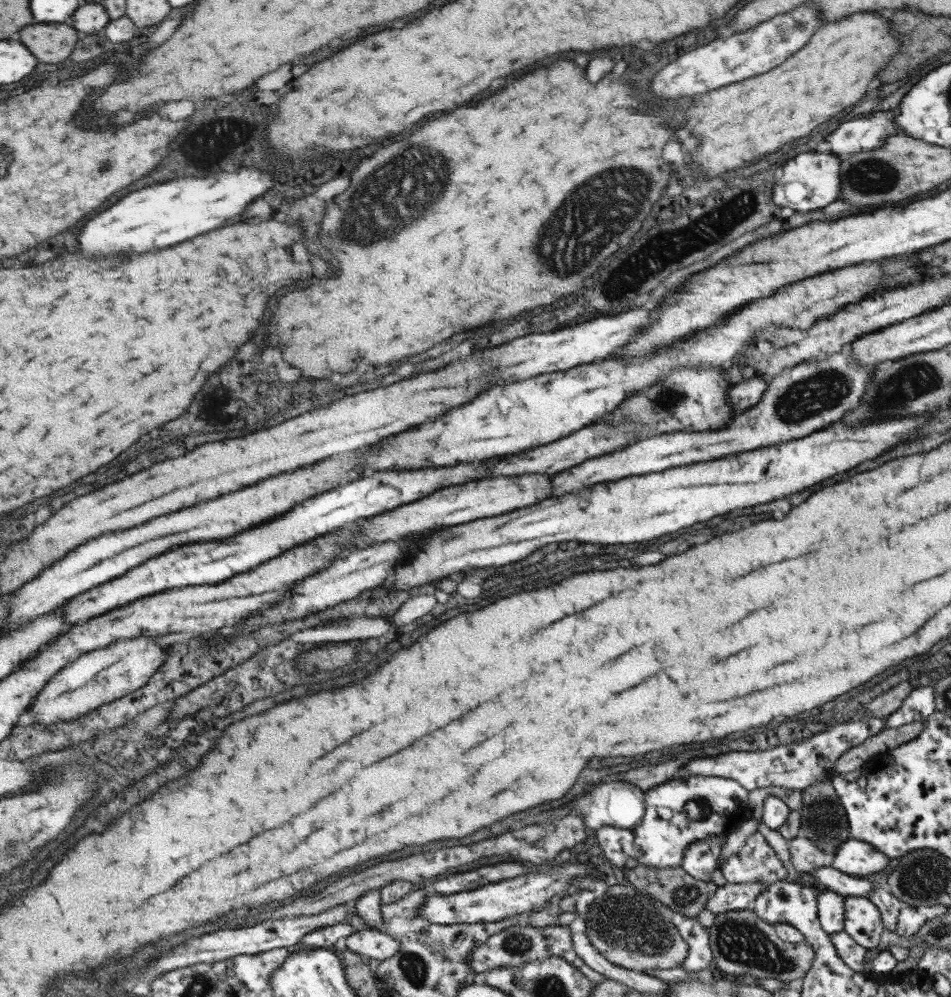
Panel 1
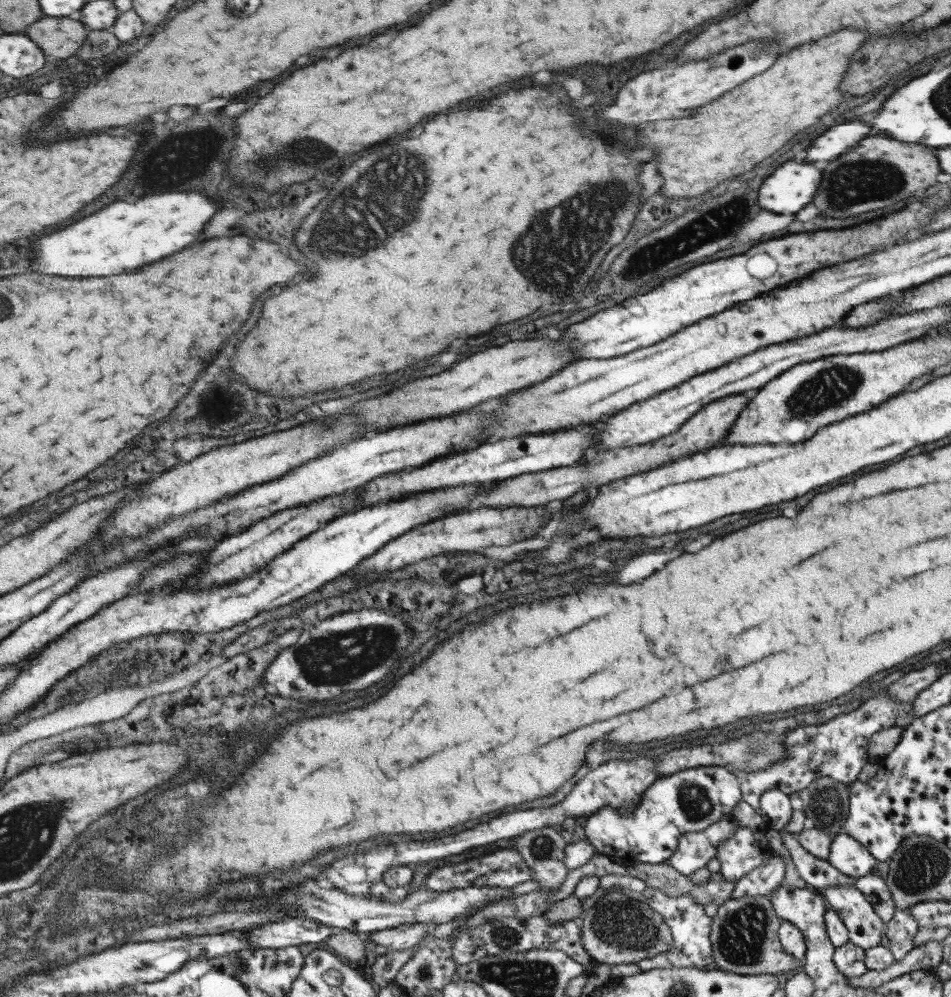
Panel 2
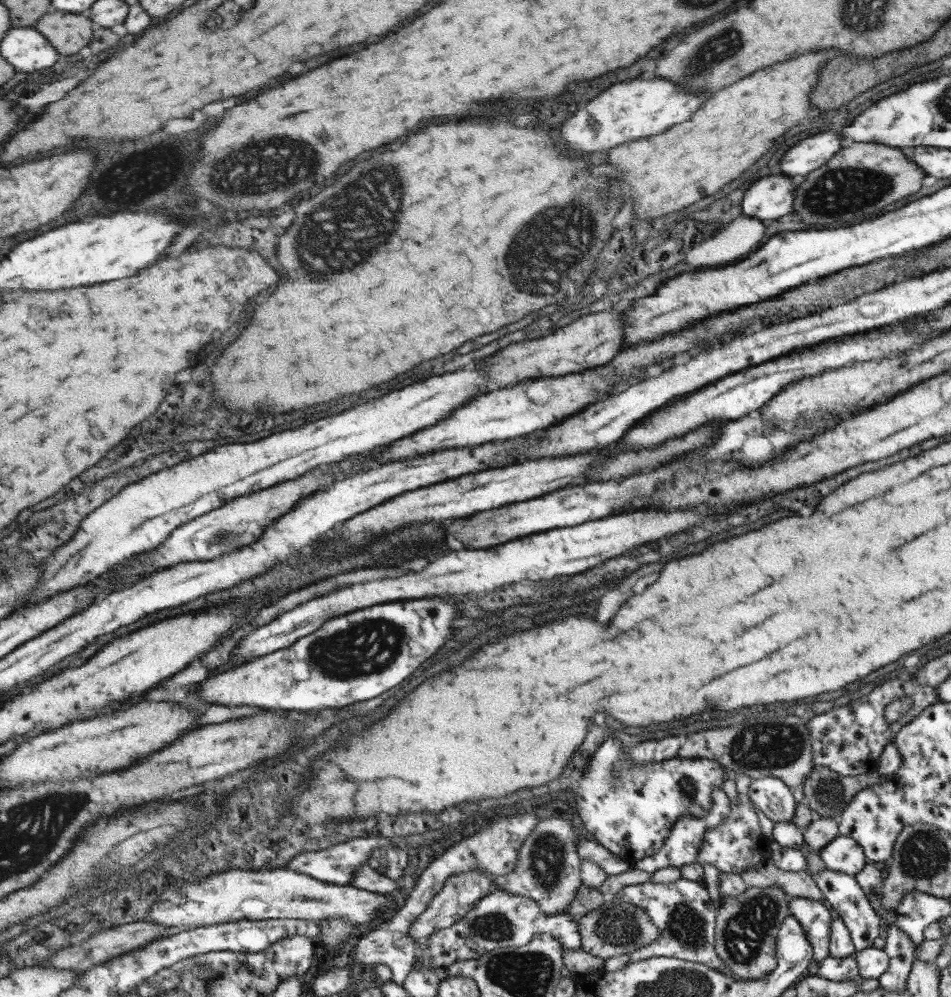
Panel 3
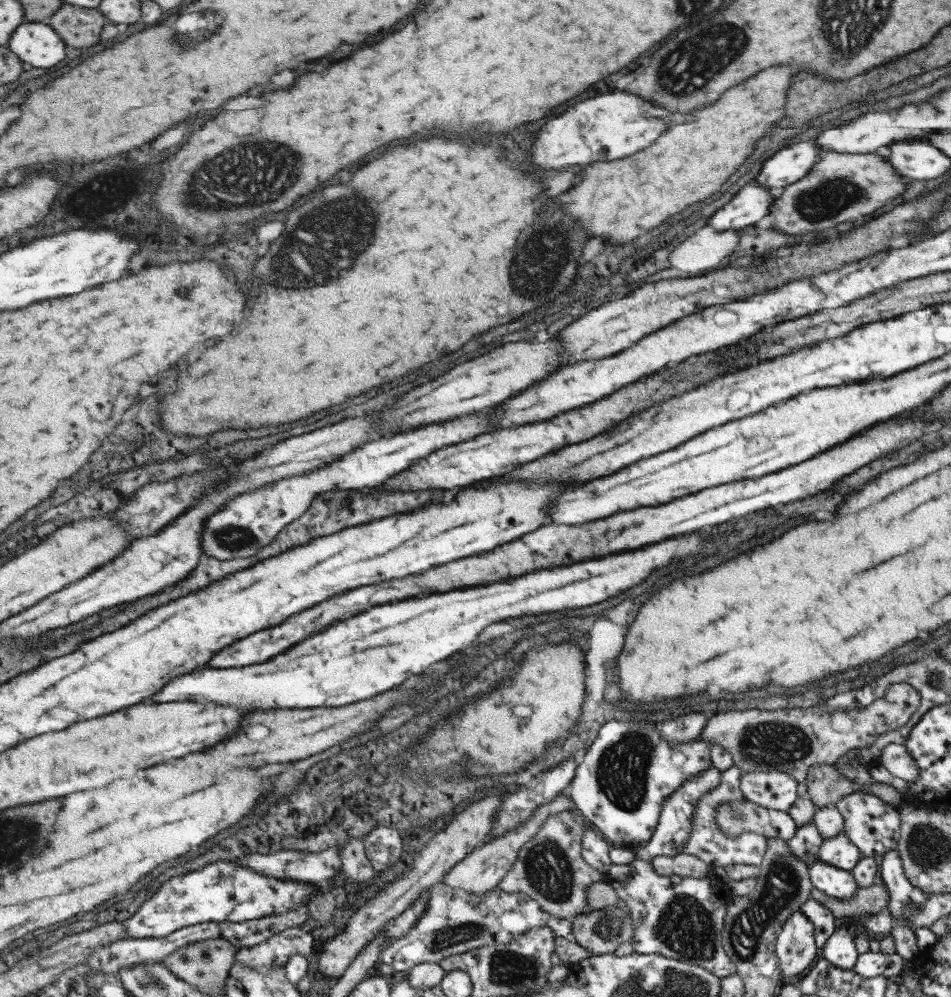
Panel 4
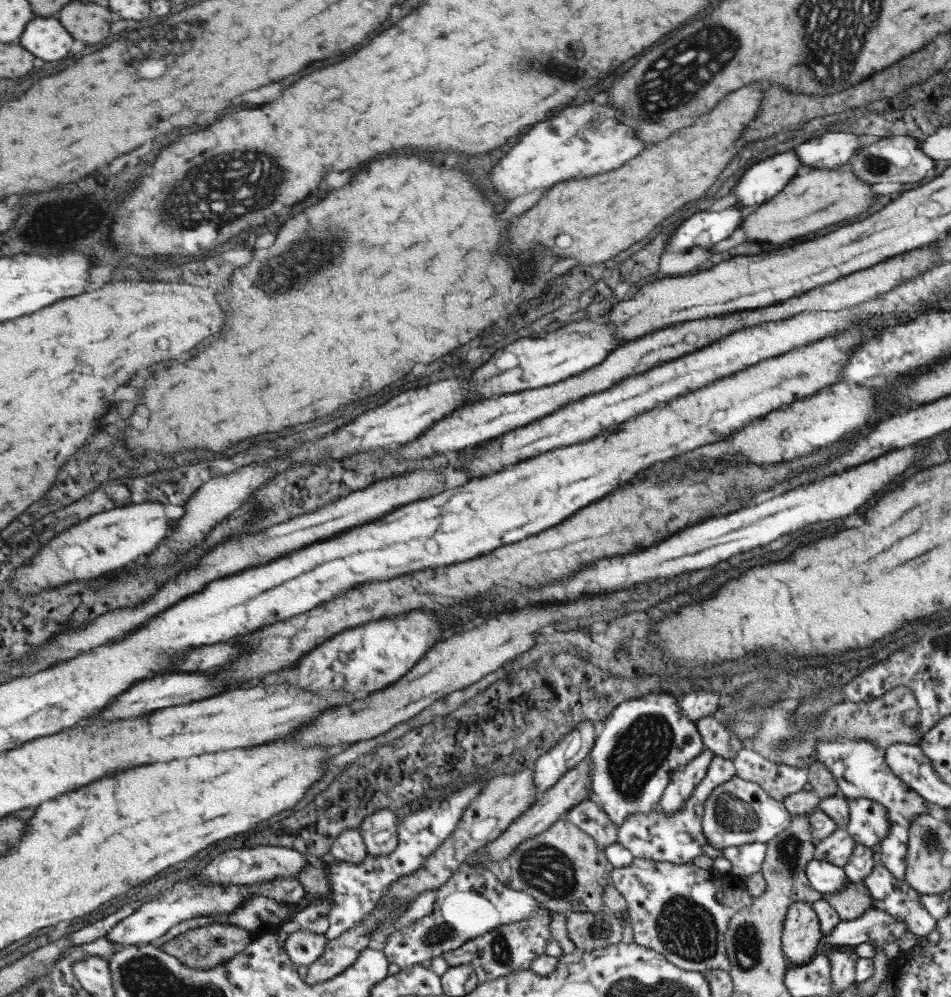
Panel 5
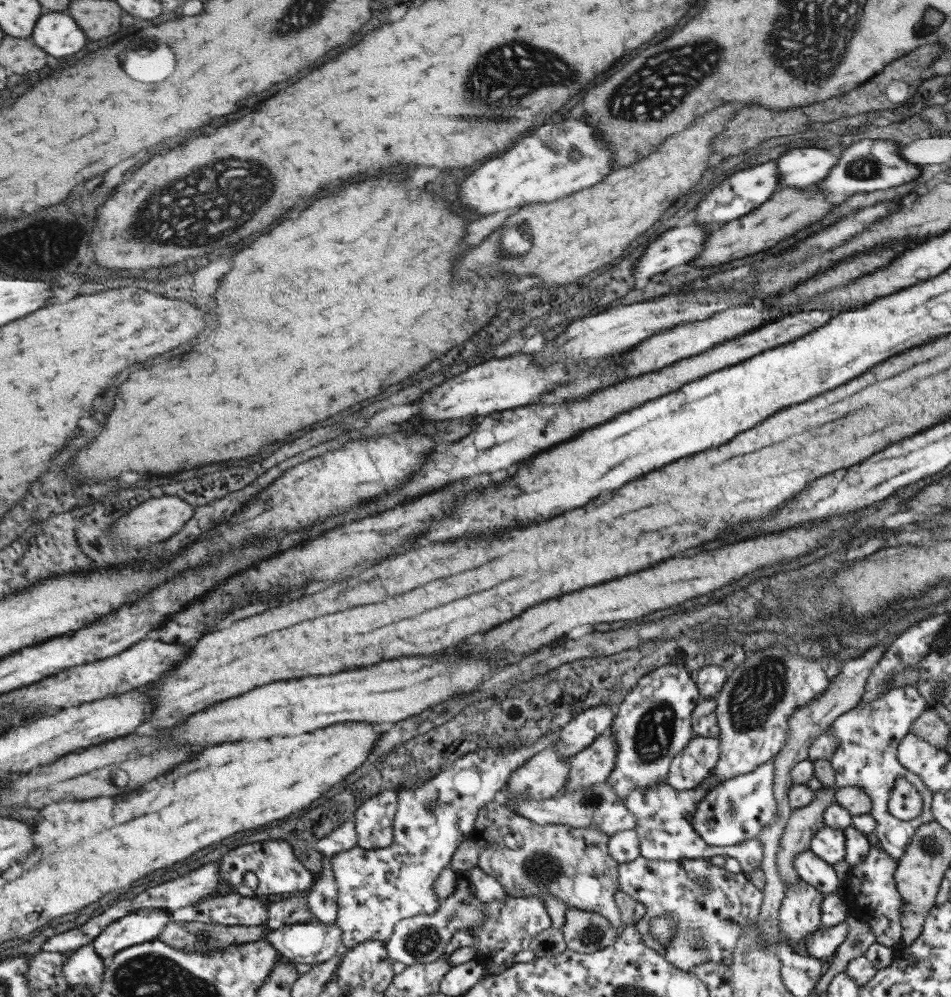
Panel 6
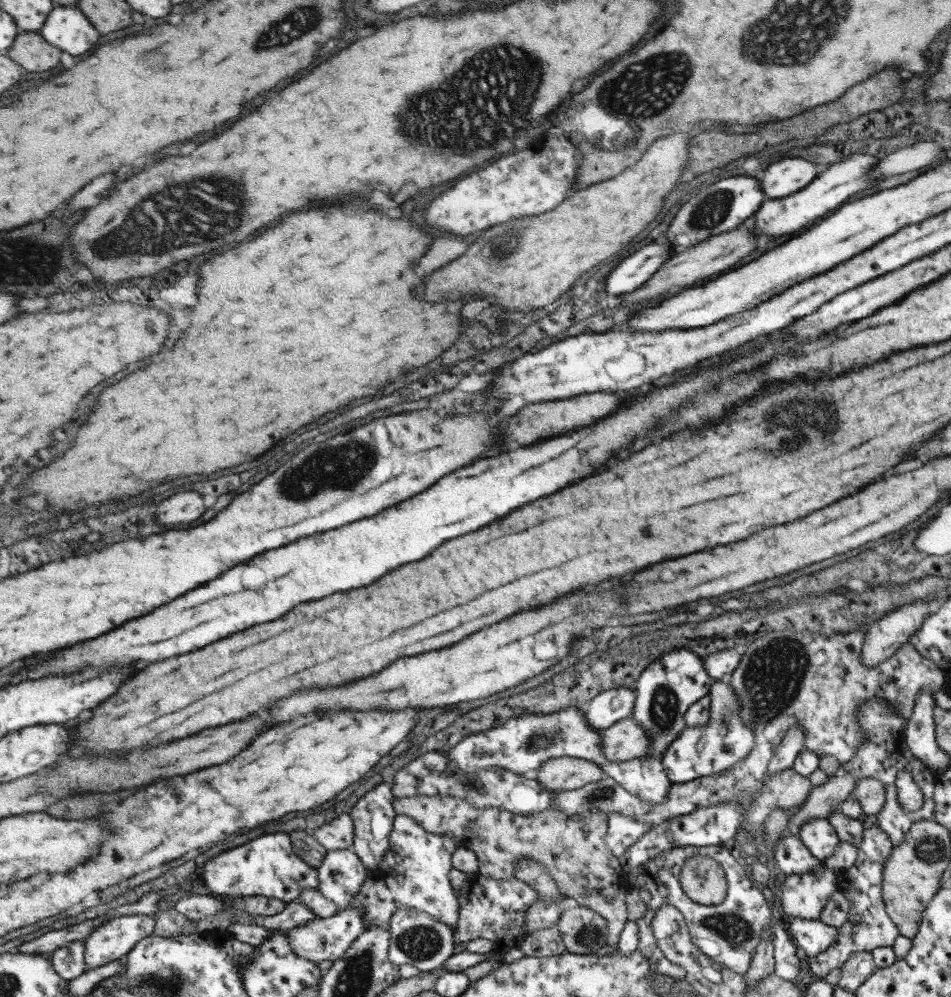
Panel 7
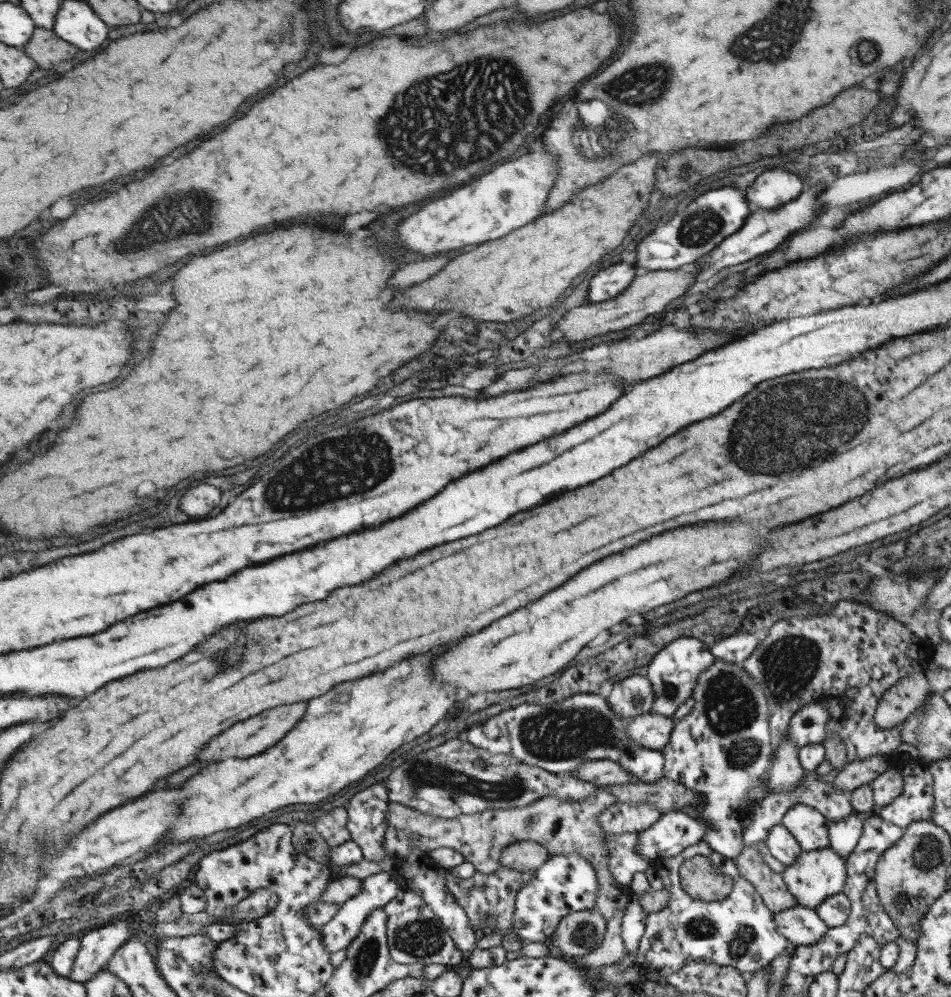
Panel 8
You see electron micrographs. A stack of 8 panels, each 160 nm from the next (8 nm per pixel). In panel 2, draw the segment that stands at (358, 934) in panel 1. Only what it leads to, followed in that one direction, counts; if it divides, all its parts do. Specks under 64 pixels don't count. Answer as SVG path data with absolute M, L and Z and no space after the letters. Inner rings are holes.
M417 922L415 924L403 924L397 928L368 933L365 936L367 942L372 941L375 946L384 946L387 950L409 950L421 940L427 932L433 930L437 924L429 922Z

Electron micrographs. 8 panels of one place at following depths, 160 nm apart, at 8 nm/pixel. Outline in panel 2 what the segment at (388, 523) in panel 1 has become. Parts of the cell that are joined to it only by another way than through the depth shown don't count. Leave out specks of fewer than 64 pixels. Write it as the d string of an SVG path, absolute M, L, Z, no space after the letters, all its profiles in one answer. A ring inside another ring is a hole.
M752 392L748 394L736 393L715 399L713 402L703 405L693 416L685 420L675 432L647 444L601 450L595 452L595 455L587 457L587 462L583 465L574 463L569 466L549 468L545 472L519 474L519 476L507 478L507 482L505 480L499 482L497 488L491 490L491 494L485 492L485 496L475 496L471 500L471 508L473 506L475 508L481 508L481 506L487 506L487 508L505 508L505 506L529 508L541 504L559 503L562 499L579 491L579 488L589 487L590 484L596 484L598 487L611 482L611 480L619 480L625 476L647 472L675 459L705 451L715 444L718 445L718 442L729 432L735 417L750 401L751 396Z

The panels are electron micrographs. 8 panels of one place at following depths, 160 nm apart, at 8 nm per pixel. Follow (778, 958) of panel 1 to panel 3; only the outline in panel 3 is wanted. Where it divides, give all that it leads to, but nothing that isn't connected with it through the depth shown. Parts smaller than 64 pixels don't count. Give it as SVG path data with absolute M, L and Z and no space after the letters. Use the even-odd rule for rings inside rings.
M764 886L721 899L714 920L714 951L735 978L763 979L775 968L775 939L782 920L789 915L789 898L777 886Z

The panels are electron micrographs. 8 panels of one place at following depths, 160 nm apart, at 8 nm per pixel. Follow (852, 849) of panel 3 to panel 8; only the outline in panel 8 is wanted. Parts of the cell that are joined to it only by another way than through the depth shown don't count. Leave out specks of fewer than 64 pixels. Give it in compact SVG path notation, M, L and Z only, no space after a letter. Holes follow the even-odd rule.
M793 805L785 812L780 824L797 841L801 851L819 850L829 844L826 818L810 806Z

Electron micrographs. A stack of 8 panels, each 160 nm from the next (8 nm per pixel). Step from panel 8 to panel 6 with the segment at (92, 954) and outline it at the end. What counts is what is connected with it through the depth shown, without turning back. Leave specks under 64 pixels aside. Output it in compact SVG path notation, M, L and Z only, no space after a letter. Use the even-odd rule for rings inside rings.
M142 908L110 924L93 942L95 950L108 962L121 951L136 944L159 939L173 920L173 911Z

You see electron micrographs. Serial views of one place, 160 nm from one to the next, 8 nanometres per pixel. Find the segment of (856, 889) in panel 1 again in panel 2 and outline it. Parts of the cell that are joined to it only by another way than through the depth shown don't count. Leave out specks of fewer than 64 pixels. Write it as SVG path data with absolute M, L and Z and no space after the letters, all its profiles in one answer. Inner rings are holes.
M781 831L781 836L795 870L806 884L810 884L818 890L828 886L837 886L838 884L854 884L855 880L839 873L833 868L832 864L803 850L796 839L795 833Z

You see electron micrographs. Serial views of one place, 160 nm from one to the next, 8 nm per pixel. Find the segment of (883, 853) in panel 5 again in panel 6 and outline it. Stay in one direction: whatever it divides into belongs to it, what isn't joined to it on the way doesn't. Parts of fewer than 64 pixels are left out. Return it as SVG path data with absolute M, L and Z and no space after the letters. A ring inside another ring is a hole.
M897 687L885 691L879 698L871 702L860 702L855 708L835 718L830 725L831 735L839 745L834 748L827 760L834 770L834 788L853 786L862 788L870 798L870 811L875 821L871 839L897 862L905 852L908 842L920 824L933 821L930 811L932 792L926 789L921 779L905 770L896 759L896 748L899 741L909 734L912 722L919 718L919 713L927 709L925 701L913 687ZM897 778L904 778L921 795L921 812L916 820L902 821L893 818L887 812L886 802Z

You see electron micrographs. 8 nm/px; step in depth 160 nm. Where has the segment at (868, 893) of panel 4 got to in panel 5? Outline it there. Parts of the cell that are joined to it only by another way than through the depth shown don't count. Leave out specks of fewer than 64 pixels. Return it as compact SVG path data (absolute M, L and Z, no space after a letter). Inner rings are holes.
M849 883L835 893L822 893L822 899L838 914L841 921L857 918L868 906L860 883Z

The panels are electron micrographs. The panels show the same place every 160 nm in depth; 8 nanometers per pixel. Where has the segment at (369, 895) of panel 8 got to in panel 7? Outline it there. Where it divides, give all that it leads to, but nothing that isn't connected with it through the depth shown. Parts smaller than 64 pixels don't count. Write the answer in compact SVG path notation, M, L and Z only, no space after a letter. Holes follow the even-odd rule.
M350 906L329 918L317 917L304 925L287 930L289 937L291 937L293 950L299 956L315 962L339 960L363 932L365 932L364 912L360 909L360 906Z

